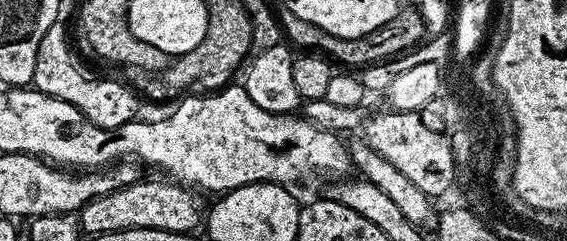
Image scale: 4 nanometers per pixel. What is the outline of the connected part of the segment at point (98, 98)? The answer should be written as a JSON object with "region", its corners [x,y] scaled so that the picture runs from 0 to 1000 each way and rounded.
{"region":[[[108,87],[95,91],[92,116],[85,116],[78,166],[71,166],[60,253],[58,369],[127,432],[157,506],[168,506],[176,531],[196,539],[220,506],[238,502],[245,394],[220,336],[171,324],[162,295],[152,290],[136,216],[123,195],[123,158],[109,104]]]}

